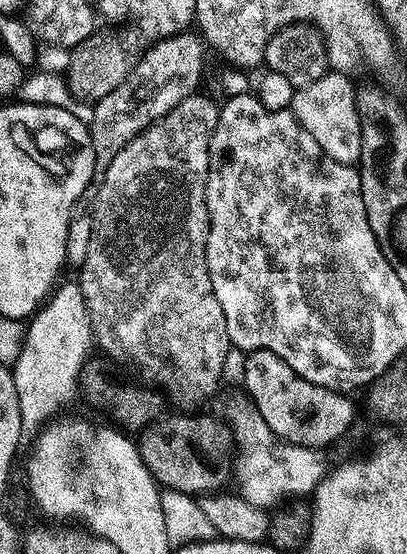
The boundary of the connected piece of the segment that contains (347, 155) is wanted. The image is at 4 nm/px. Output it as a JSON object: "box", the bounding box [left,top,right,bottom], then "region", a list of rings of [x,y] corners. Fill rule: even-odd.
{"box":[289,69,362,164],"region":[[[333,69],[327,71],[320,81],[312,81],[312,85],[297,88],[294,92],[294,100],[290,103],[289,110],[294,112],[300,126],[308,129],[312,137],[316,137],[316,145],[332,157],[332,161],[341,163],[357,164],[362,158],[362,116],[358,113],[358,91],[354,87],[355,80],[349,75],[342,75],[339,71]]]}

